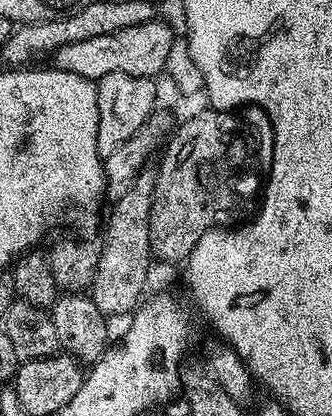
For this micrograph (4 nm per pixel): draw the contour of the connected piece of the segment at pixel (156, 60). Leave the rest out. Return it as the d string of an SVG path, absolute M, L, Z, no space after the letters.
M156 18L141 26L125 26L125 30L117 30L113 34L103 34L101 37L63 45L54 52L54 67L69 74L81 74L81 78L96 82L105 74L114 72L158 77L158 72L160 75L166 69L169 50L173 50L173 42L177 39L177 32L169 25L162 24L161 20Z

